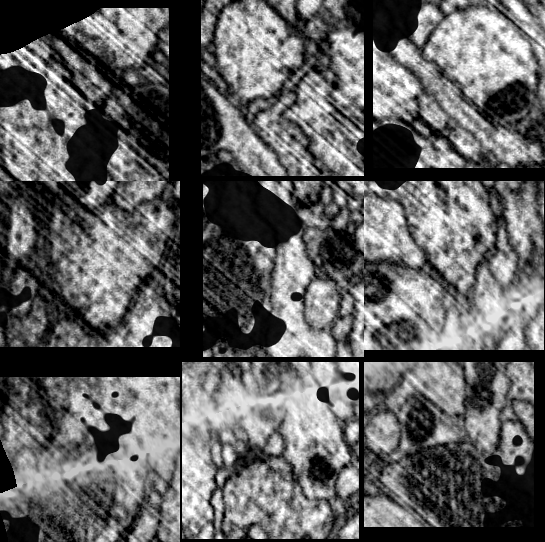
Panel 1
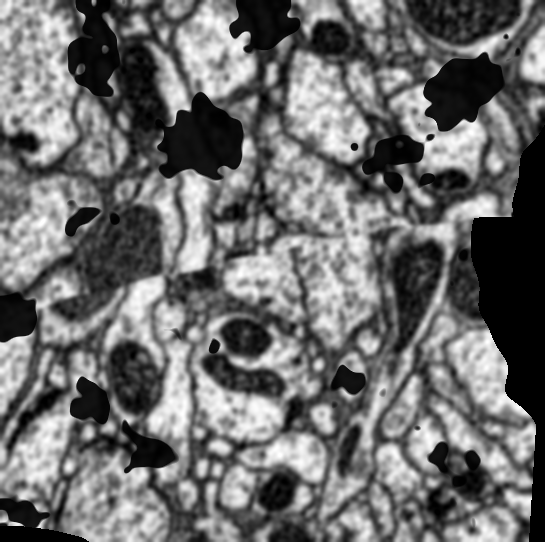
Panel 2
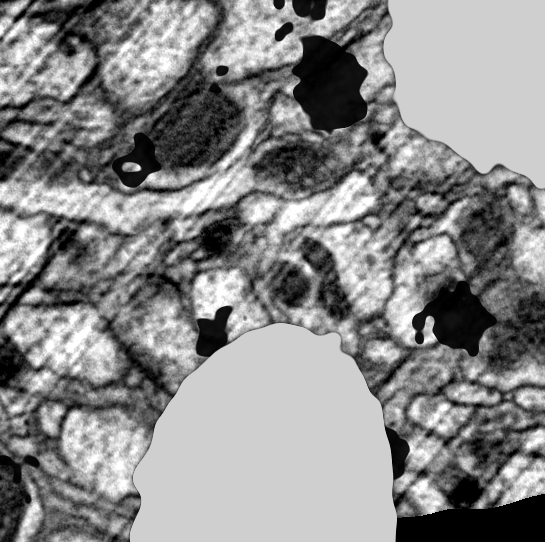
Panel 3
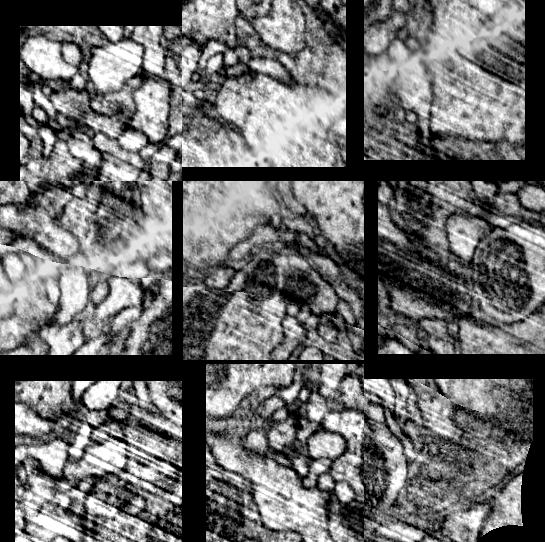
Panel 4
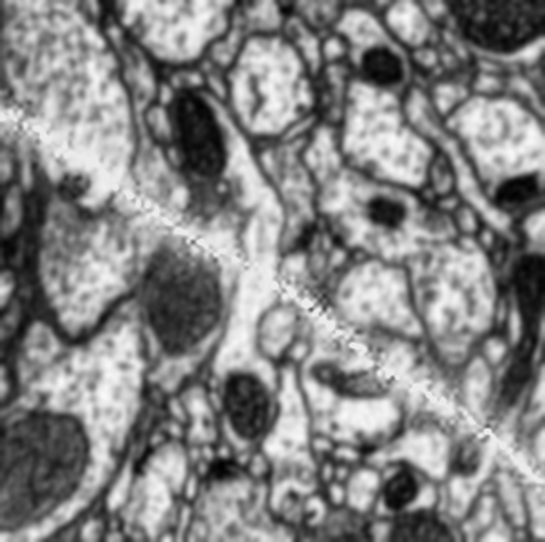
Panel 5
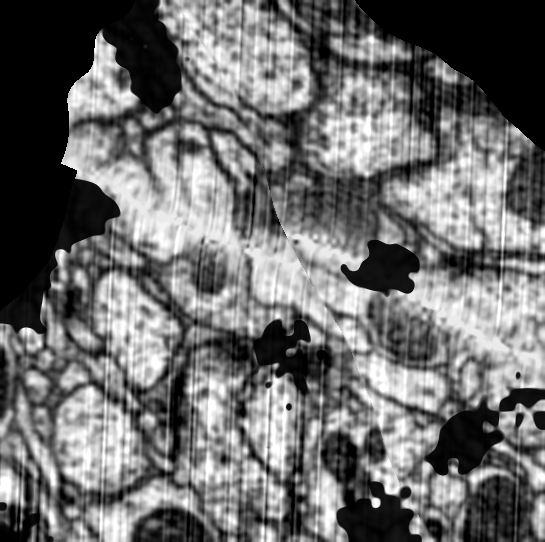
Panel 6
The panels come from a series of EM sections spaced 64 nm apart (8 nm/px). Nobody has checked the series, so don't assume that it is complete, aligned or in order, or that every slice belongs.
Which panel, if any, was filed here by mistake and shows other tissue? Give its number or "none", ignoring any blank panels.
4

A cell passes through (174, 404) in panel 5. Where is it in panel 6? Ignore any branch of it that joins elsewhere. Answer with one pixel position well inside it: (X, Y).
(432, 256)

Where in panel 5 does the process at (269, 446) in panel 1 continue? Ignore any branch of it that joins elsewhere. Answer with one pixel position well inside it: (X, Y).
(257, 467)

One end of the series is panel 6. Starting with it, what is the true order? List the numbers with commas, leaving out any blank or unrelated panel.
6, 3, 2, 5, 1

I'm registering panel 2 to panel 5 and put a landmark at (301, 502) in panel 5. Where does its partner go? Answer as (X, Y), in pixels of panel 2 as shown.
(175, 487)

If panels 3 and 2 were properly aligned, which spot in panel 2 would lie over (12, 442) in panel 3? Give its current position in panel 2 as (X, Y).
(413, 38)

